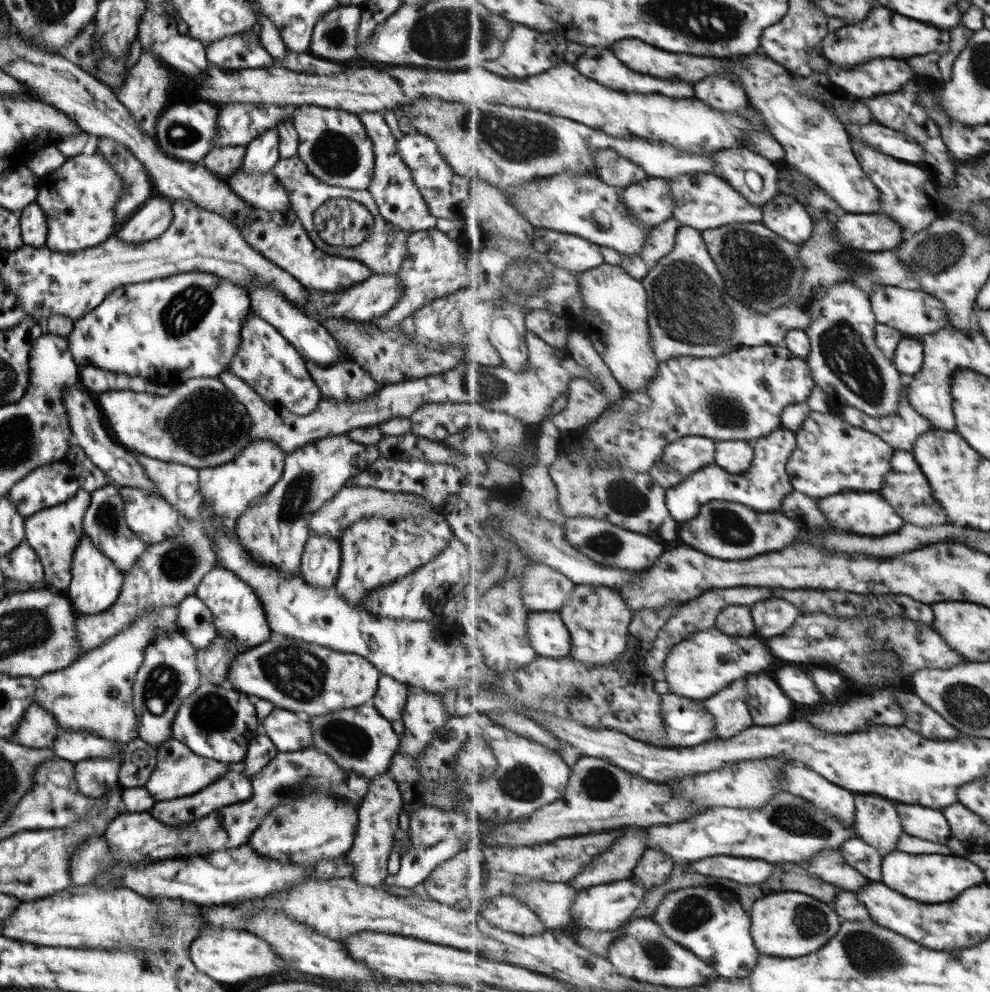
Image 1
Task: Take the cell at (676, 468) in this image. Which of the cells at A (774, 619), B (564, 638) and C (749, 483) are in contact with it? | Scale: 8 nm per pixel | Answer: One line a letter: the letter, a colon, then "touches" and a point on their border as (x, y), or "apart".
A: apart
B: apart
C: touches (690, 475)

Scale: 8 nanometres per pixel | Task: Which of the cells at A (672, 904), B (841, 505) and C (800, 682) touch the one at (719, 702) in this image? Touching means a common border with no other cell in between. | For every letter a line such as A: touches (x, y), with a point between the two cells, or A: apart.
A: apart
B: apart
C: apart

